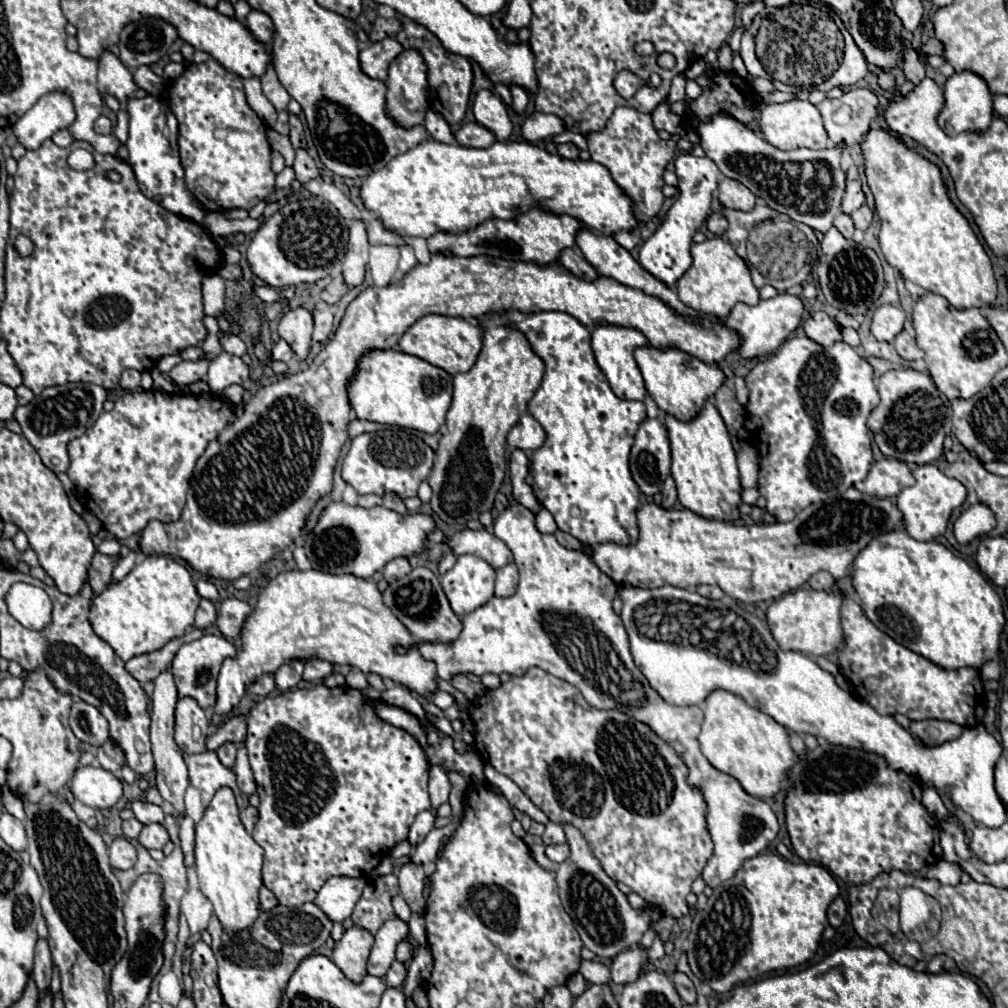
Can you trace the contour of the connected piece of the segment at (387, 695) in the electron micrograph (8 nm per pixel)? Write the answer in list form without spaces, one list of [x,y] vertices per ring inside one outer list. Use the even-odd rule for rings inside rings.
[[[402,685],[388,687],[388,689],[382,693],[382,701],[386,701],[388,705],[396,705],[396,707],[412,713],[412,715],[418,717],[420,721],[426,721],[426,711],[424,711],[422,705],[418,703],[418,699],[416,699],[408,689],[404,689]]]

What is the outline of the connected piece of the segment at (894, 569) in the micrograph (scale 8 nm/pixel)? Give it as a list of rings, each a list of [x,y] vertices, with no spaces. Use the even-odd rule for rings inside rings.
[[[896,527],[896,529],[888,531],[888,533],[876,535],[876,537],[856,555],[856,559],[854,559],[854,563],[852,563],[852,585],[854,585],[854,589],[856,589],[856,593],[858,593],[858,597],[862,599],[862,609],[864,609],[864,613],[866,613],[866,617],[868,617],[880,631],[884,631],[886,635],[894,635],[894,637],[892,637],[894,641],[898,641],[900,645],[908,647],[910,651],[916,651],[916,653],[924,655],[926,659],[934,661],[936,665],[940,665],[940,667],[944,667],[944,669],[960,669],[960,667],[976,667],[976,669],[978,669],[978,667],[982,667],[982,663],[986,663],[988,659],[994,659],[996,653],[998,653],[998,647],[1000,647],[1000,633],[1002,633],[1002,627],[1004,627],[1004,623],[1006,623],[1000,597],[996,595],[996,591],[992,589],[992,585],[984,579],[984,575],[982,575],[978,569],[970,567],[962,557],[956,557],[956,555],[954,555],[948,547],[944,547],[942,543],[936,543],[936,541],[924,541],[924,543],[920,543],[920,541],[912,539],[912,537],[910,537],[904,529],[900,529],[900,527]]]

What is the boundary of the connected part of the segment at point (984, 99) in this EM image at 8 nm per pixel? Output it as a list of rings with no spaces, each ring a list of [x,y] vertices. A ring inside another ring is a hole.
[[[962,71],[962,73],[954,73],[946,85],[944,85],[944,105],[938,113],[938,125],[944,129],[946,135],[958,135],[964,131],[986,131],[992,123],[994,117],[994,109],[992,109],[992,95],[988,91],[988,85],[984,83],[984,79],[980,79],[978,75],[970,73],[970,71]]]

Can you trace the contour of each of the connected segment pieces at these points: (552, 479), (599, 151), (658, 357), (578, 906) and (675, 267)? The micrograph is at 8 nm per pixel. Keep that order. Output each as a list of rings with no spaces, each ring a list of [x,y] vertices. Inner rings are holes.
[[[542,311],[526,317],[522,323],[516,323],[514,327],[518,327],[528,337],[532,349],[546,363],[542,383],[536,395],[528,403],[530,415],[546,431],[544,445],[530,455],[530,473],[534,477],[532,489],[540,505],[554,515],[558,529],[570,533],[582,543],[588,543],[588,545],[636,543],[638,539],[636,509],[638,509],[640,491],[630,475],[628,455],[630,455],[634,435],[640,427],[640,421],[646,419],[644,403],[618,399],[612,393],[590,349],[590,331],[572,315],[558,313],[558,311]]]
[[[624,105],[624,107],[616,107],[616,111],[612,113],[612,117],[608,119],[602,131],[588,133],[586,139],[592,161],[608,167],[612,179],[620,185],[620,189],[626,195],[632,197],[638,221],[646,223],[648,219],[652,219],[664,203],[662,173],[676,153],[676,141],[680,139],[680,135],[672,135],[668,141],[662,141],[652,125],[652,115],[640,113],[634,107]]]
[[[652,345],[636,347],[634,359],[642,371],[648,395],[656,401],[656,405],[662,411],[674,415],[680,421],[688,421],[688,419],[696,417],[696,413],[704,405],[704,401],[712,399],[716,389],[724,383],[724,373],[716,365],[706,365],[700,359],[696,359],[676,347],[668,347],[668,349],[658,349]]]
[[[564,823],[562,827],[566,833],[566,841],[572,849],[572,855],[564,863],[560,863],[556,871],[562,905],[572,917],[584,947],[588,947],[598,957],[616,957],[620,951],[640,943],[644,931],[650,927],[650,915],[646,917],[644,911],[632,909],[626,895],[618,889],[616,881],[604,873],[600,861],[592,855],[582,833],[568,823]]]
[[[680,153],[674,159],[674,167],[676,167],[676,175],[678,175],[678,199],[676,203],[670,207],[664,223],[656,229],[656,233],[640,247],[640,265],[652,273],[656,279],[660,279],[664,285],[674,287],[676,281],[688,271],[688,267],[692,265],[692,257],[690,257],[690,245],[692,245],[692,237],[698,231],[698,227],[704,223],[704,219],[710,213],[710,203],[712,203],[712,195],[718,188],[721,172],[714,165],[711,159],[706,157],[696,157],[692,153]]]

